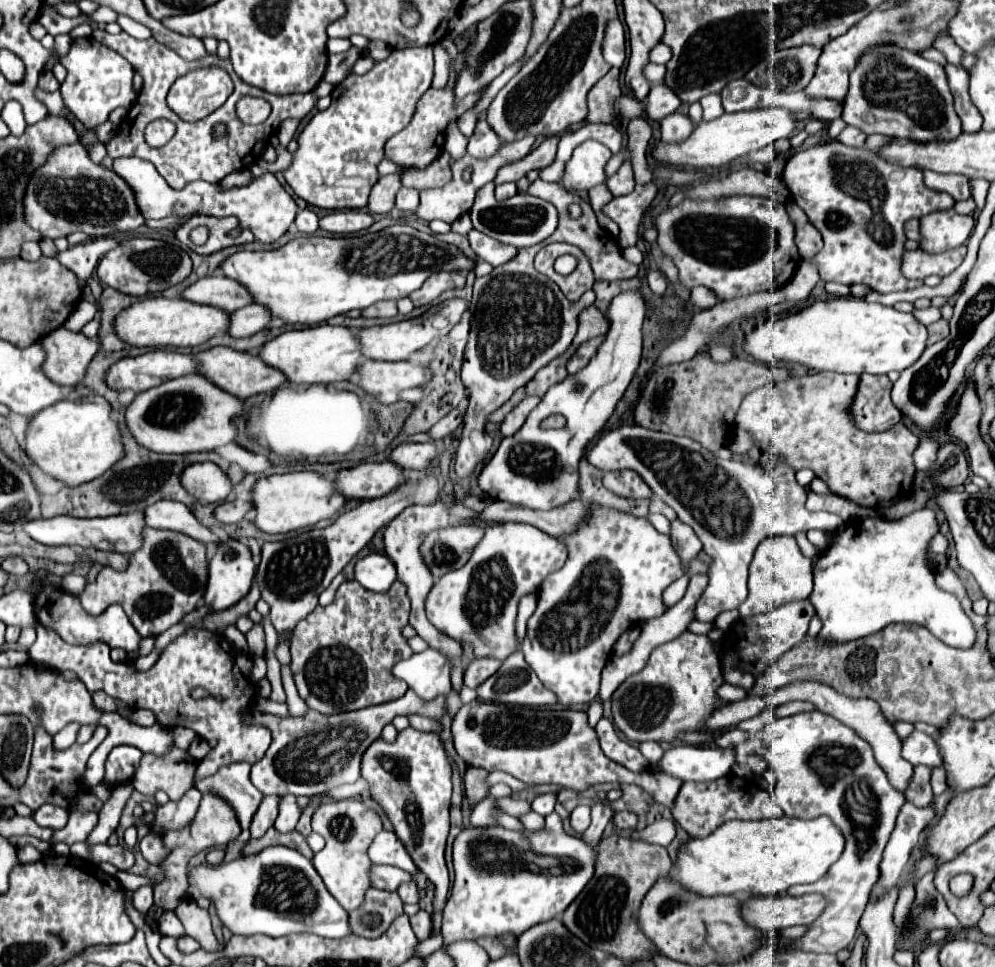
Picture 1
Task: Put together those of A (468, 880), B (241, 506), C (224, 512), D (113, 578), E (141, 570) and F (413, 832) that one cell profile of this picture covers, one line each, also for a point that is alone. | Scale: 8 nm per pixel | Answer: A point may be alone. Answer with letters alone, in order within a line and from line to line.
A
B C
D E
F

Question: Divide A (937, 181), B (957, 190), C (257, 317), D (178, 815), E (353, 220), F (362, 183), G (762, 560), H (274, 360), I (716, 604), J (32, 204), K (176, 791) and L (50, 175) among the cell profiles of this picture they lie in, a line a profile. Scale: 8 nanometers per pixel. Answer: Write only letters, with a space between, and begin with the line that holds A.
A B
C
D
E
F
G
H
I
J L
K

